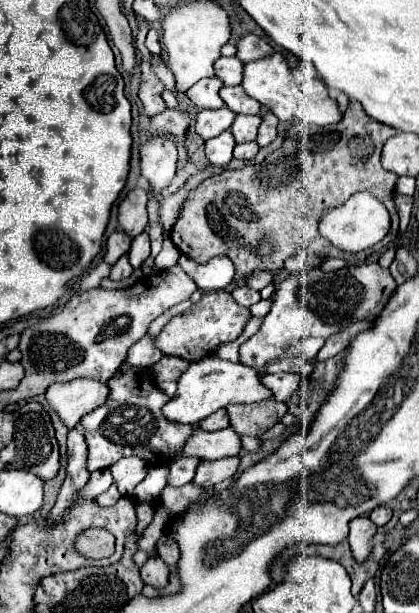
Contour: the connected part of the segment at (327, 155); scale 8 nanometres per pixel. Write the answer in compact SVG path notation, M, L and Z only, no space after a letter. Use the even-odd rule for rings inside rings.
M357 101L349 103L349 107L339 123L313 129L311 135L305 139L297 137L297 125L295 125L295 127L287 129L283 145L277 151L269 153L261 163L249 163L241 169L223 171L221 175L215 175L215 177L203 181L197 189L193 189L181 207L177 223L171 229L171 241L185 257L191 257L197 263L207 263L209 259L213 259L217 255L227 255L235 265L237 281L245 281L253 271L259 271L259 269L279 271L287 257L293 257L301 251L313 253L321 259L341 257L341 259L347 259L349 265L361 263L371 253L379 251L381 247L385 247L387 243L391 243L397 237L399 217L397 217L397 209L395 209L395 203L391 197L395 183L397 183L397 175L385 171L381 167L381 159L379 159L383 143L389 137L393 137L395 133L397 131L393 127L383 125L383 123L375 121L373 117L369 117L365 113L365 109L361 107L361 103L357 103ZM355 191L373 191L373 195L377 195L377 199L381 199L381 203L385 203L385 207L389 209L393 227L381 243L377 243L371 249L351 255L351 253L337 251L325 237L321 237L317 231L317 225L319 225L325 209L343 205ZM261 239L269 239L273 245L273 253L269 253L265 259L259 259L259 255L257 255L257 247L259 247Z

